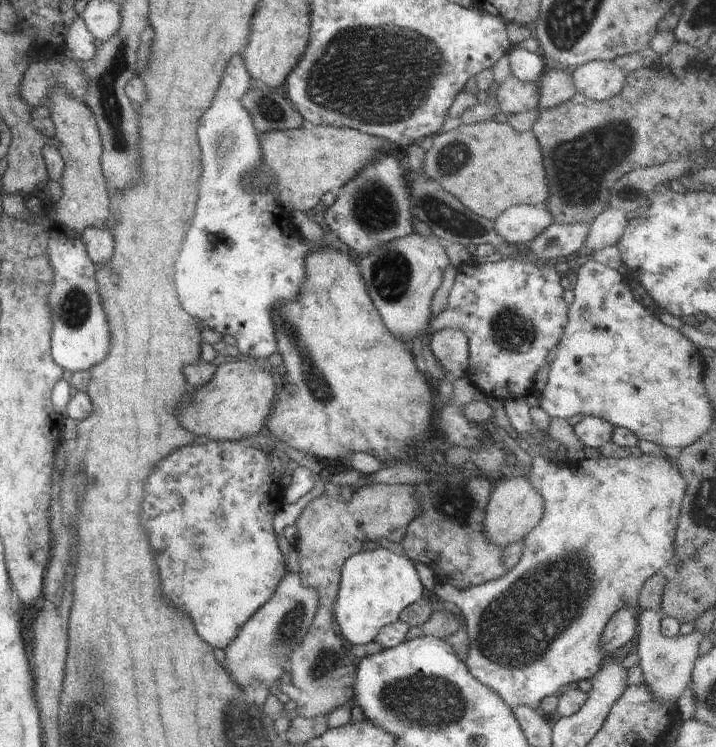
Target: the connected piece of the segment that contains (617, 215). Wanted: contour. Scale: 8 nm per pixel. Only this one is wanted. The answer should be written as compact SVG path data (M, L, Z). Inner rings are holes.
M609 206L591 223L581 253L594 254L606 246L616 245L630 218L624 210Z

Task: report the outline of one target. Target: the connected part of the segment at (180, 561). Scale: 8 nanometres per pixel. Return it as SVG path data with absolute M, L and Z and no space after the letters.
M198 438L194 444L182 446L164 460L156 464L152 474L148 476L146 490L144 490L144 502L142 502L142 528L150 538L150 548L154 554L154 562L160 566L160 586L162 594L168 602L174 602L174 608L180 608L186 612L196 626L196 632L214 649L226 650L232 640L238 635L242 626L254 616L254 614L274 595L278 584L288 573L285 556L278 550L276 536L273 528L274 514L280 510L284 502L284 492L281 489L280 479L272 476L272 468L268 460L269 451L252 448L247 441L220 441L208 439L202 444L202 438Z

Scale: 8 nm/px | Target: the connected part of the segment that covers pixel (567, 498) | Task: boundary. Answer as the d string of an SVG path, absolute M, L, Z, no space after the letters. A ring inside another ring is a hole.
M536 454L533 456L533 467L529 478L534 490L538 490L538 494L542 496L544 514L540 523L524 538L524 548L522 548L518 564L514 563L506 576L482 585L475 585L466 588L466 590L457 590L448 584L442 584L442 586L436 584L431 592L433 595L440 596L445 602L455 604L460 609L466 621L469 639L468 656L464 660L468 672L480 684L494 690L512 712L514 712L516 706L526 706L530 710L539 710L540 702L546 696L557 692L561 686L572 682L578 683L581 680L590 680L600 670L608 659L606 650L602 646L602 634L604 634L606 624L614 615L614 612L620 610L622 606L636 607L640 590L642 590L646 580L652 578L654 574L660 573L660 570L670 562L675 561L675 533L677 532L681 503L686 491L686 484L684 478L678 472L678 464L676 464L675 458L664 460L664 458L651 455L642 455L639 458L590 458L590 460L583 459L554 465Z

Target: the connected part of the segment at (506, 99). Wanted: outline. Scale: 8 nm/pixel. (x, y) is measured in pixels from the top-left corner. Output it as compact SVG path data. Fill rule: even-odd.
M513 76L505 79L496 90L500 113L507 116L539 109L541 89L539 82L522 82Z

